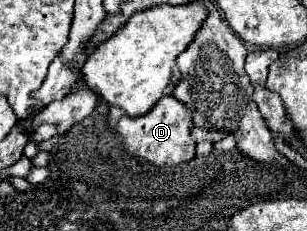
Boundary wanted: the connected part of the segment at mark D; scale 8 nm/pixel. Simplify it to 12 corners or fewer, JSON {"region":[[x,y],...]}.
{"region":[[163,97],[147,115],[109,107],[131,157],[157,167],[195,157],[189,109]]}

